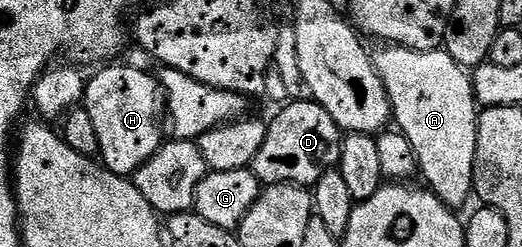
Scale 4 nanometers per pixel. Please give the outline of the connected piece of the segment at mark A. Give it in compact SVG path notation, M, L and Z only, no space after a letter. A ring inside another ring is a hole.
M383 45L378 49L380 51L376 50L373 55L375 68L391 102L393 123L401 134L409 137L409 145L413 145L413 153L417 153L421 179L424 179L422 182L446 207L460 209L473 199L473 165L477 153L480 113L468 68L460 65L446 49L414 51L394 45Z

